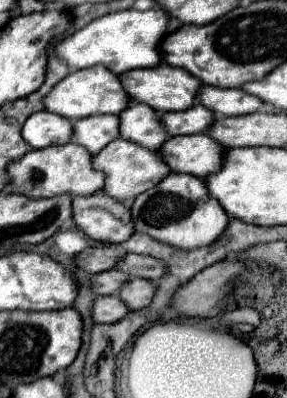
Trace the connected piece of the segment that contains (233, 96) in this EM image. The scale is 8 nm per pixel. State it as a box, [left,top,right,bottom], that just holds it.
[196,86,262,117]

